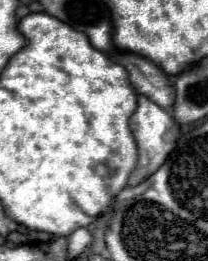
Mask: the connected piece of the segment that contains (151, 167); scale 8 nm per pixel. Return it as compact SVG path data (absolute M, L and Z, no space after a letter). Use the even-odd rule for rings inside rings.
M139 94L139 98L137 98L137 110L131 116L131 130L133 130L133 136L135 136L137 146L139 146L139 162L137 162L137 168L133 170L133 174L129 178L129 186L135 186L135 184L143 182L149 174L157 172L157 168L165 162L165 158L169 156L169 152L177 144L179 124L173 120L173 116L165 108L157 106L155 102L151 102L143 94Z

